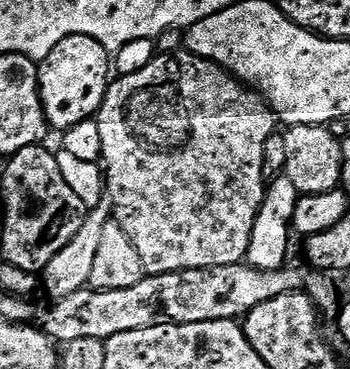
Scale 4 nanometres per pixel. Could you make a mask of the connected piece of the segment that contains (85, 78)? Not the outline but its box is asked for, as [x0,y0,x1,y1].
[37,35,110,131]

